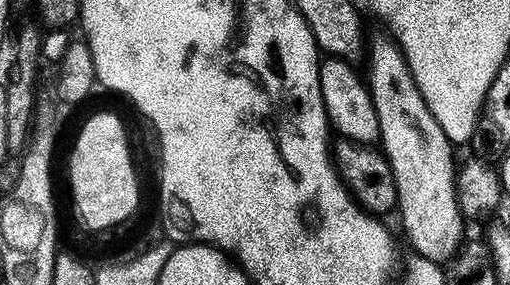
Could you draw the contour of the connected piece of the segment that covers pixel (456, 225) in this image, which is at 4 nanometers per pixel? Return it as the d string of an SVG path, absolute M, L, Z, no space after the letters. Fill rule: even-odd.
M387 33L380 34L366 46L368 91L374 100L380 125L379 149L388 159L397 186L398 213L404 234L415 253L431 262L447 263L465 241L466 219L456 199L457 163L452 163L454 143L434 120L408 62Z

